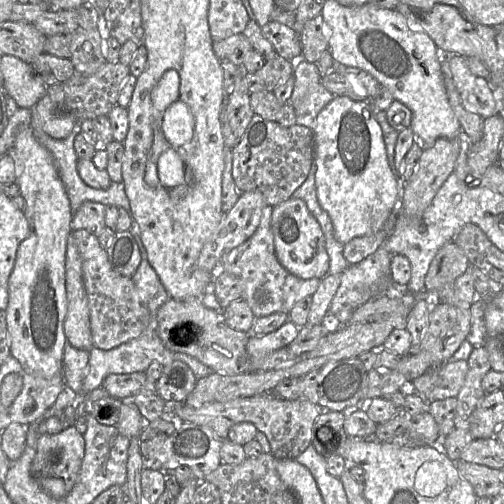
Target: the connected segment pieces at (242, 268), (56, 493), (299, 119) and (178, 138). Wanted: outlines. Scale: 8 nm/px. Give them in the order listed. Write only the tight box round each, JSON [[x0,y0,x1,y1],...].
[[218,205,320,318],[31,425,85,498],[288,58,335,130],[162,100,195,147]]

